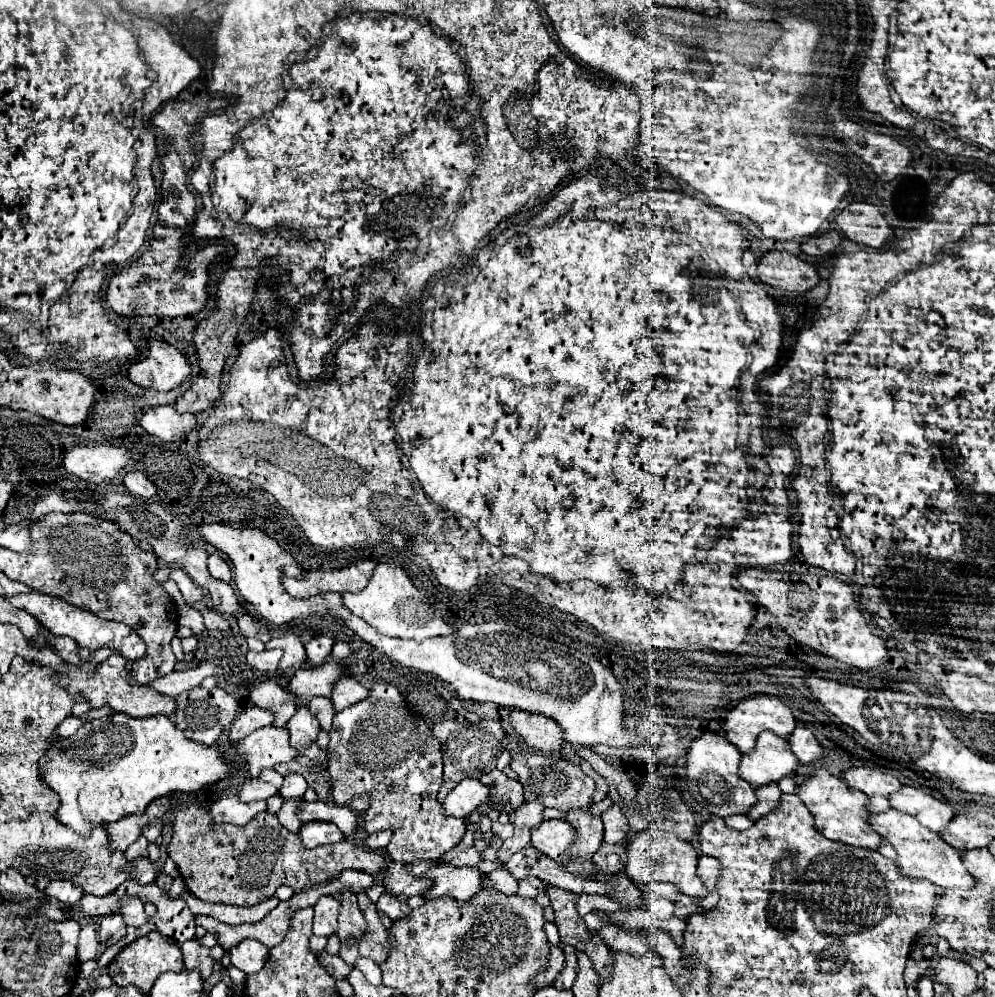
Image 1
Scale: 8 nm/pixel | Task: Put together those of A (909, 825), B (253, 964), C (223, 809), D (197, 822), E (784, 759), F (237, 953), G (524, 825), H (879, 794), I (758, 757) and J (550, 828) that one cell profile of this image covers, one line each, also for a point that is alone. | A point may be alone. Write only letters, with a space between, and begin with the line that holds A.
A
B F
C
D
E I
G
H
J

